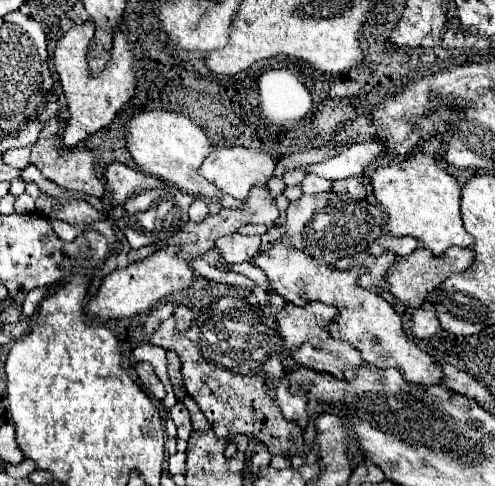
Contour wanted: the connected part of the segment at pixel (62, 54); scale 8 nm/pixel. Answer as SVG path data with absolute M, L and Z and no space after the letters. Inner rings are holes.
M88 21L84 25L78 25L78 27L72 27L56 45L54 49L54 67L56 67L56 73L58 73L58 79L62 83L62 89L64 89L64 95L66 95L66 101L68 101L68 125L62 133L62 147L64 149L72 149L76 147L80 141L88 139L90 135L94 135L96 131L100 131L102 127L110 125L112 119L116 117L116 113L132 99L134 95L134 89L136 89L136 71L134 71L134 55L128 47L128 37L126 33L122 33L120 37L120 57L116 59L116 69L112 69L112 79L94 79L99 77L100 73L93 77L88 77L88 63L86 63L86 53L88 53L88 43L92 41L94 37L94 23Z

